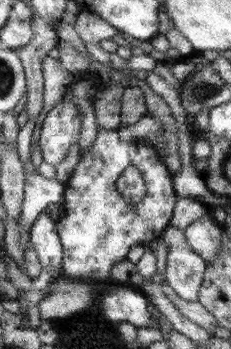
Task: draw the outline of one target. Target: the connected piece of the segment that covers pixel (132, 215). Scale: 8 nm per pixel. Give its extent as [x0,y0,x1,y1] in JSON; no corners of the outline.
[56,127,178,283]

